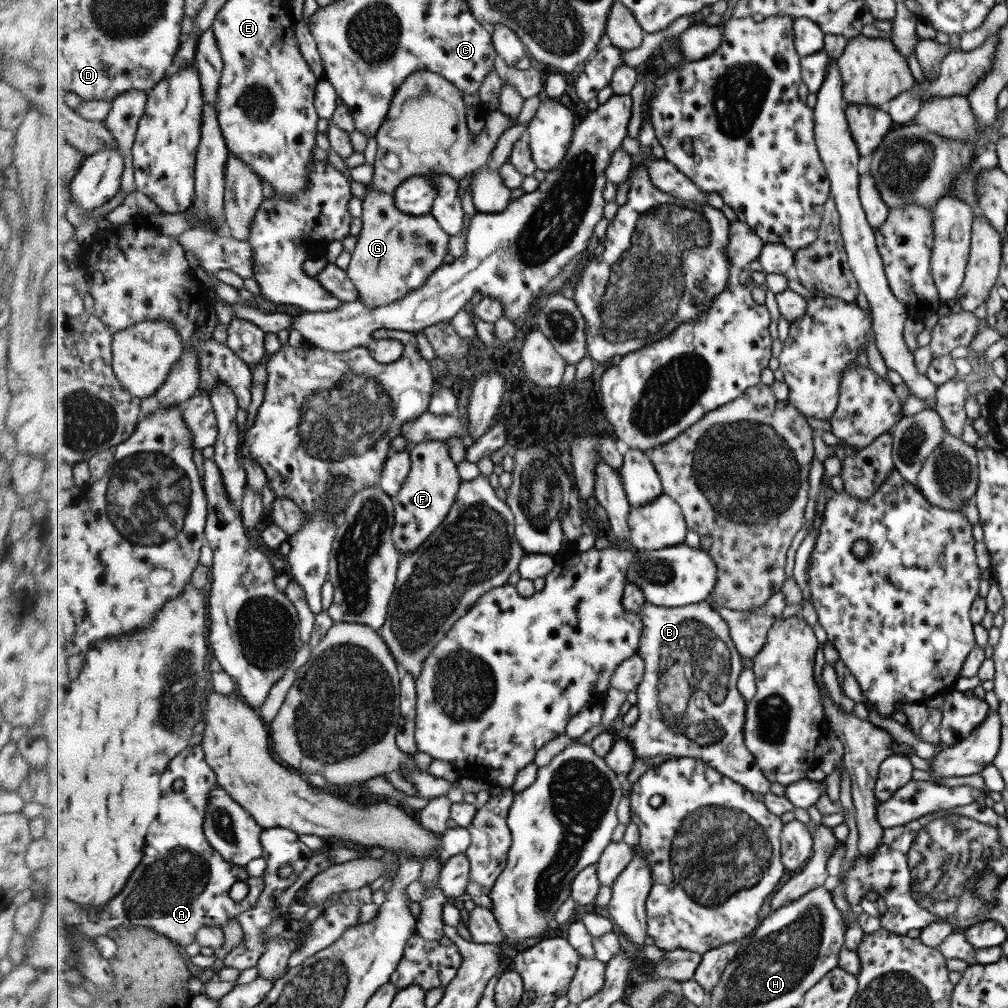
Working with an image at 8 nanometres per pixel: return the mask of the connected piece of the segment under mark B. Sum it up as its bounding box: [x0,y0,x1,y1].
[617,600,772,796]

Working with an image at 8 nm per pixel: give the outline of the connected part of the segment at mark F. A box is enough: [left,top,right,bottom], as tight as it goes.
[393,441,462,558]

